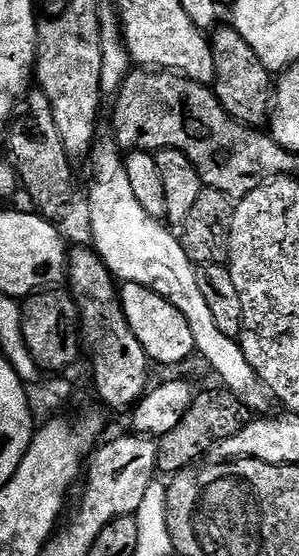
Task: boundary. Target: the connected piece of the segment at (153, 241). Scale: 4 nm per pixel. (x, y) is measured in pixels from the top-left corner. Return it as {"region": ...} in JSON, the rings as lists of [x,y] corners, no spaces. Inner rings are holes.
{"region":[[[112,137],[102,138],[95,138],[94,145],[90,148],[88,162],[90,162],[91,169],[94,170],[94,180],[90,183],[90,196],[85,196],[84,199],[92,215],[93,250],[98,252],[98,256],[102,258],[104,265],[115,280],[122,283],[144,285],[144,289],[152,289],[152,293],[160,293],[160,297],[164,297],[164,301],[168,301],[168,305],[176,305],[176,309],[180,309],[184,321],[188,321],[188,329],[192,329],[195,352],[199,356],[202,354],[203,361],[218,374],[218,379],[222,382],[219,384],[234,394],[242,402],[242,406],[247,412],[265,412],[262,410],[272,403],[271,396],[263,385],[262,378],[256,373],[256,369],[252,369],[252,365],[248,365],[248,357],[244,357],[241,342],[220,333],[220,328],[217,327],[216,320],[212,318],[212,312],[209,311],[208,305],[200,293],[200,285],[196,285],[198,267],[190,260],[188,253],[184,253],[181,238],[175,232],[173,235],[169,231],[171,228],[165,222],[144,213],[140,201],[136,201],[136,197],[132,194],[132,184],[128,181],[128,169],[123,150]]]}

